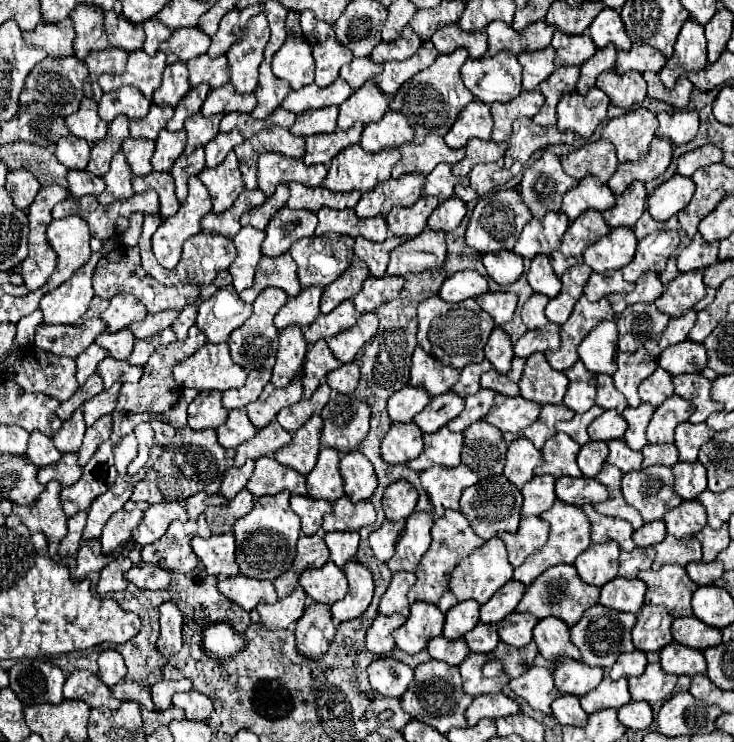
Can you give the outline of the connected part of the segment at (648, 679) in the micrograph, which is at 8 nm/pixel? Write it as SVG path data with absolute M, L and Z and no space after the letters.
M649 663L645 673L639 677L629 677L629 691L633 701L647 701L655 705L657 701L668 698L676 686L678 676L672 676L672 685L665 685L668 676L663 673L659 663Z

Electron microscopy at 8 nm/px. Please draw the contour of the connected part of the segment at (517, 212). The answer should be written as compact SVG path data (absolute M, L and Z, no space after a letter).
M507 189L507 191L497 191L489 193L479 199L475 205L475 211L471 215L469 227L467 227L467 241L473 249L477 249L481 255L501 251L501 249L513 249L521 229L533 219L529 209L523 205L523 199L517 189Z

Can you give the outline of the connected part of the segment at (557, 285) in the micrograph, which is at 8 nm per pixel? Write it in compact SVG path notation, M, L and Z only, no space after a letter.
M537 255L531 261L531 269L527 273L527 281L533 287L533 291L543 293L547 297L557 297L557 293L561 291L561 281L553 273L553 267L551 267L547 255Z

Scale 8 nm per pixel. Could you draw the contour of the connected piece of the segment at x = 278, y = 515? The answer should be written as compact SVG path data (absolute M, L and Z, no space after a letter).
M281 491L277 495L263 495L255 501L251 513L235 521L233 533L237 539L237 565L239 573L255 579L277 579L285 573L295 559L295 543L301 535L299 517L289 507L289 491Z

